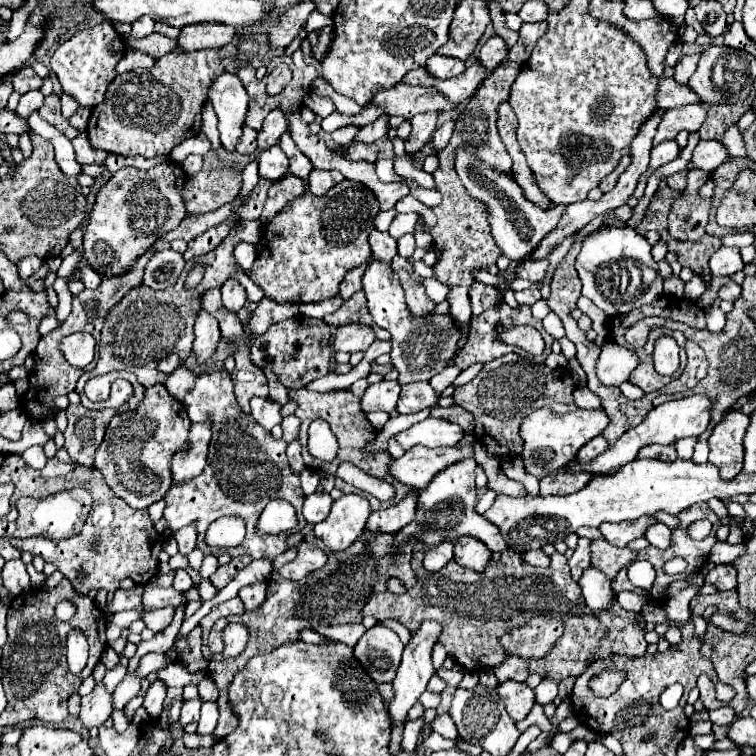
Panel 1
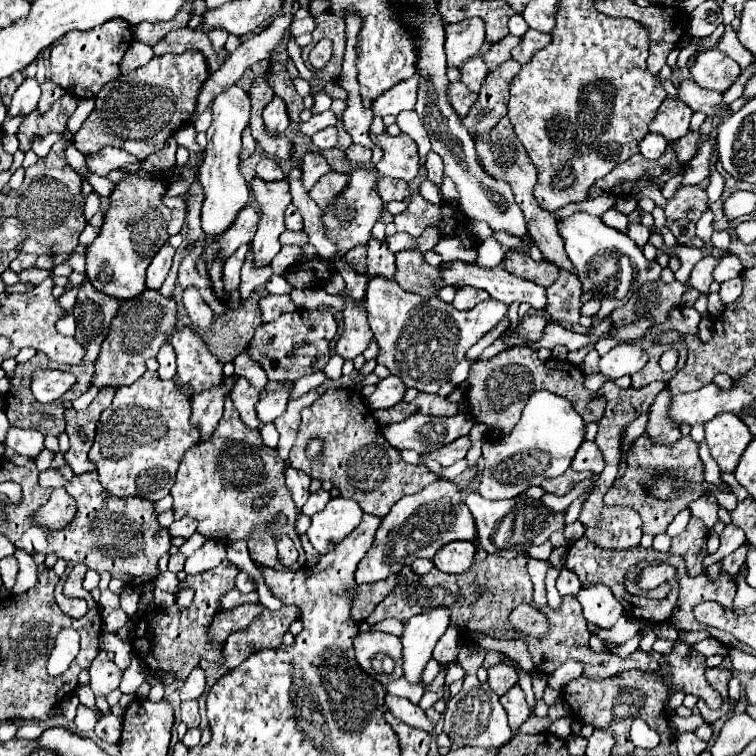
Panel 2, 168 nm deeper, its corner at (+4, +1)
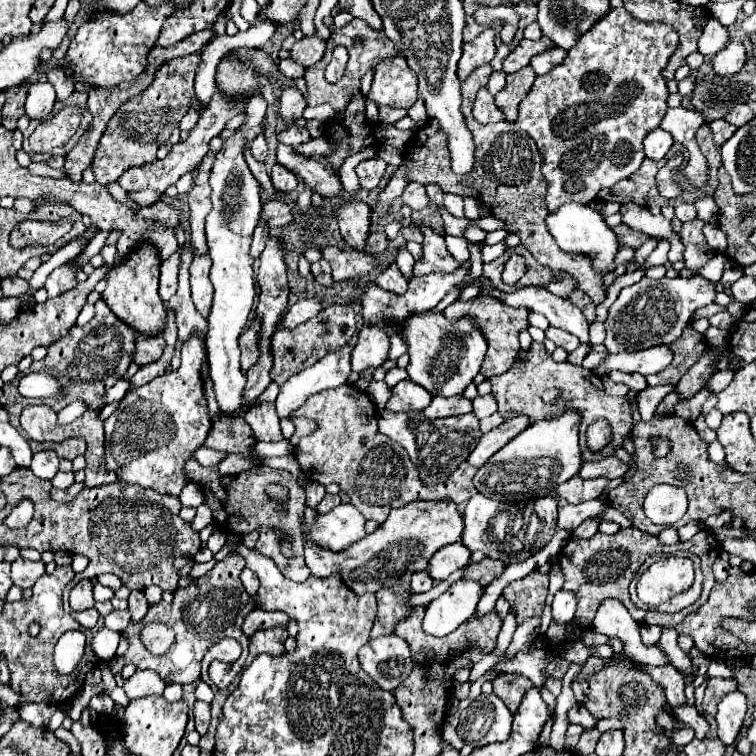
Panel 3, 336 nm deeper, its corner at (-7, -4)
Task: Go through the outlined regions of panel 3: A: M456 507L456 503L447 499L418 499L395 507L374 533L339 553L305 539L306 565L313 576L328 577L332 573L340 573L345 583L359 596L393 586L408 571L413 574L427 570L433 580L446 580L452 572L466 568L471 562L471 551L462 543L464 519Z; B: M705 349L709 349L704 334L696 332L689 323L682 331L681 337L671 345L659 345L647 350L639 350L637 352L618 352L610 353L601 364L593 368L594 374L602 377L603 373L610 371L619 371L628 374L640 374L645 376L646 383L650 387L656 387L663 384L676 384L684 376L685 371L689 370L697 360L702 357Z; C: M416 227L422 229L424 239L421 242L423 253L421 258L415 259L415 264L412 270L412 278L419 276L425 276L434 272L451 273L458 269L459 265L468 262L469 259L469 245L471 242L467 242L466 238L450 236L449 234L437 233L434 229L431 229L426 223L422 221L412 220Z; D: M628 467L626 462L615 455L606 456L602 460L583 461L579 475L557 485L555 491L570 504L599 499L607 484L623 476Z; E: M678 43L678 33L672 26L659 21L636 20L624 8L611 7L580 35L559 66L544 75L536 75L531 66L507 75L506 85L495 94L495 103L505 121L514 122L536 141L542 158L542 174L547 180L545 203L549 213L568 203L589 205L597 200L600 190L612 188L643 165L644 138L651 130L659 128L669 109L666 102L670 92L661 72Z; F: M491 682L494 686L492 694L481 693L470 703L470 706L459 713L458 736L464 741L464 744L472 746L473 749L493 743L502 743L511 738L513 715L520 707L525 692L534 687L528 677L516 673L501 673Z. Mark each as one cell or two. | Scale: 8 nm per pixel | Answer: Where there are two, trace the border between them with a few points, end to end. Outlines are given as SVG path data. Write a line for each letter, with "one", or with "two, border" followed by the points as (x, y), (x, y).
A: two, border (461, 542), (455, 542), (440, 548), (431, 557), (427, 569)
B: two, border (669, 345), (672, 353), (671, 361), (661, 370), (645, 377)
C: two, border (443, 235), (447, 252), (458, 265)
D: two, border (579, 474), (584, 478), (604, 476), (610, 480)
E: two, border (537, 75), (533, 84), (519, 102), (518, 113), (514, 122)
F: two, border (492, 693), (495, 693), (501, 699), (512, 715)

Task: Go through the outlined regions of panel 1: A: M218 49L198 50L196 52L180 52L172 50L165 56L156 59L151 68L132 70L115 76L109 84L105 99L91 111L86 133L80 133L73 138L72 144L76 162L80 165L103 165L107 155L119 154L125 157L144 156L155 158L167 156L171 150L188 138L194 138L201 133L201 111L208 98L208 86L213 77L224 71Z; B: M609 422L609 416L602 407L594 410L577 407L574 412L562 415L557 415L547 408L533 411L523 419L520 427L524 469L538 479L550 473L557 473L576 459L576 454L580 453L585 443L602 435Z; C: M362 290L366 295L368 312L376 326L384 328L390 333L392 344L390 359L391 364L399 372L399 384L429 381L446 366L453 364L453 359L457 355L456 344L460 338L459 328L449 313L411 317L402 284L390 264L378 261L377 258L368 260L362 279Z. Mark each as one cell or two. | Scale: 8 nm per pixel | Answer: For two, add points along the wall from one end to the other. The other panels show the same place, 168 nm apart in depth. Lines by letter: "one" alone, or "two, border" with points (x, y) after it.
A: two, border (86, 133), (93, 146), (107, 153)
B: one
C: one

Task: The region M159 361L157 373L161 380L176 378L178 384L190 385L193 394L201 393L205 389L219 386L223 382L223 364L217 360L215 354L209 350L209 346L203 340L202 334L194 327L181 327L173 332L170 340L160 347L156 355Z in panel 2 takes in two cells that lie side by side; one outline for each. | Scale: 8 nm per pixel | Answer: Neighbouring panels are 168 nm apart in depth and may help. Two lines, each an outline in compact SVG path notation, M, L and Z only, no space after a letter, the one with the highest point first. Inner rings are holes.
M181 327L170 336L177 356L176 380L178 384L190 385L193 394L219 386L223 382L223 364L194 327Z
M170 340L165 342L163 346L160 347L159 352L156 355L157 361L159 361L159 367L157 373L161 380L173 379L176 376L176 360L177 356Z

